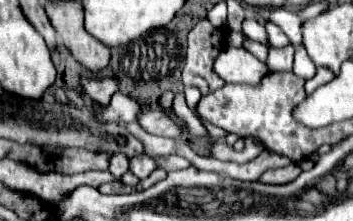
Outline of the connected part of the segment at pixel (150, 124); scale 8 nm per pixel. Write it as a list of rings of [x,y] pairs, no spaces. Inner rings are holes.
[[[145,109],[139,115],[139,123],[145,131],[153,133],[153,135],[161,135],[161,137],[173,137],[179,139],[183,133],[183,125],[173,119],[169,113],[165,113],[163,109]]]

